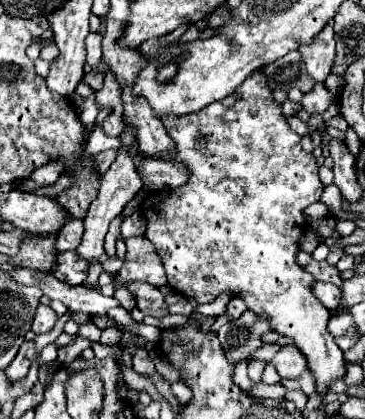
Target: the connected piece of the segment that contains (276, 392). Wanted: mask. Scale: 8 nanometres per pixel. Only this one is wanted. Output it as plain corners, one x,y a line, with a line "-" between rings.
274,383
274,385
258,385
258,387
252,387
250,391
248,391
248,395
250,397
258,397
258,399
262,399
262,397
272,397
272,399
286,399
286,387
282,385
282,383

